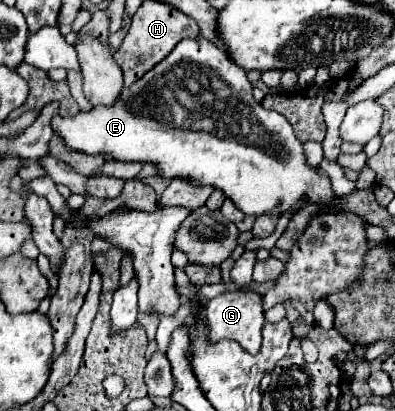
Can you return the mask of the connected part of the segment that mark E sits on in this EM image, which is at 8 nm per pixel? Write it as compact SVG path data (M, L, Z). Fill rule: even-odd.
M201 35L179 41L161 63L145 73L135 85L123 89L113 107L93 107L89 113L79 113L67 119L57 115L53 121L53 131L73 151L83 151L89 155L107 153L119 161L155 161L161 169L159 175L163 177L185 177L195 185L213 185L215 189L223 189L223 193L235 201L245 215L253 217L271 211L277 203L281 203L281 213L285 213L289 207L301 207L303 195L309 197L309 203L325 203L333 197L329 177L305 165L303 145L295 139L289 121L279 113L263 109L251 97L247 73L217 45ZM231 93L239 93L239 97L251 105L251 113L255 113L255 121L259 121L257 127L241 125L231 119Z

